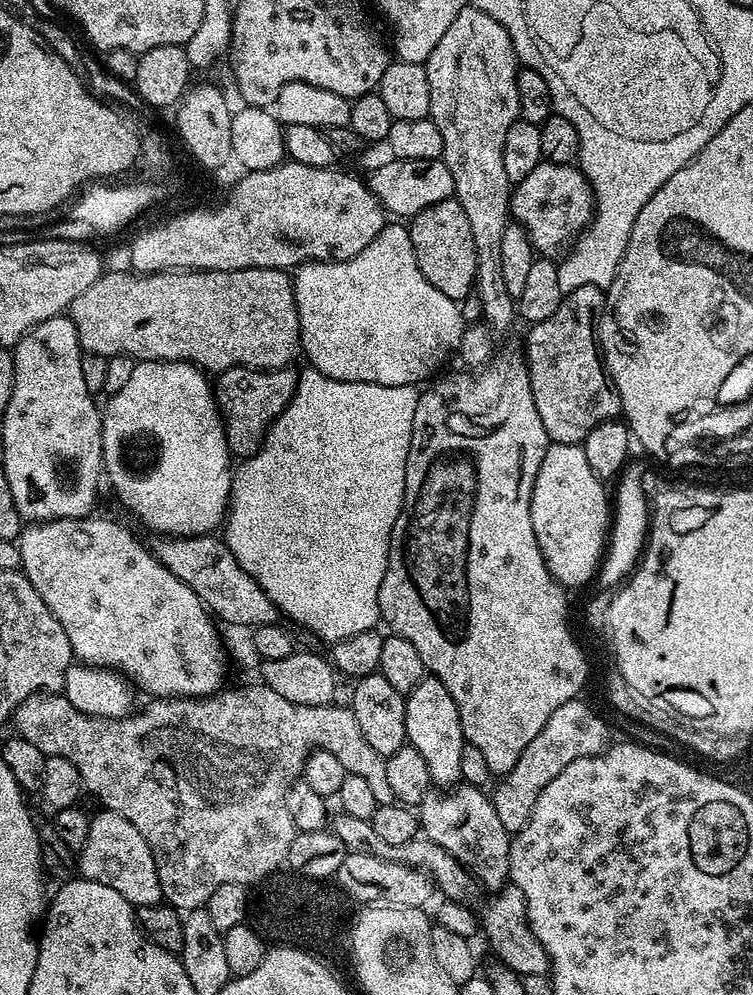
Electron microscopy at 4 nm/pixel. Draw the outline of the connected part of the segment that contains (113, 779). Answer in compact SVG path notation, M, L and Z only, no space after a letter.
M256 682L253 688L240 688L237 692L228 691L221 690L215 692L213 696L199 698L160 698L152 702L152 705L145 712L136 710L127 716L120 717L119 720L104 720L100 716L87 716L85 712L77 710L68 701L67 696L42 692L25 698L13 712L10 721L11 727L16 727L13 728L15 735L26 738L26 742L34 742L34 746L38 746L38 750L42 750L45 757L57 756L74 762L80 775L81 785L87 791L89 788L94 795L100 796L102 802L100 804L105 809L126 818L126 821L132 823L134 829L142 834L142 838L149 844L156 859L157 876L160 879L163 899L177 910L205 907L210 894L214 894L214 890L218 890L218 886L223 884L251 885L253 882L259 882L265 876L275 873L279 869L276 867L285 863L290 850L290 842L298 833L295 826L292 825L290 810L286 810L284 796L288 792L288 785L303 773L304 763L308 761L310 753L315 749L321 748L334 754L338 758L338 762L342 762L347 775L366 778L366 783L370 785L370 791L373 792L377 805L393 803L392 791L386 779L385 757L380 756L378 750L370 750L370 742L366 742L366 738L362 738L362 730L358 727L358 718L354 718L351 707L339 708L336 702L326 705L296 705L294 702L282 698L281 694L276 694L263 682Z

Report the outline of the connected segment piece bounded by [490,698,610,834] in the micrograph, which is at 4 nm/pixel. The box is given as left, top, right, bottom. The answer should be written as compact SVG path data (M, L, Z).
M577 698L566 702L558 706L554 714L550 714L538 738L534 738L534 742L530 742L530 746L522 750L515 766L497 783L500 785L497 786L496 793L491 793L490 799L494 810L509 834L515 834L524 829L534 810L534 802L538 802L538 794L542 794L545 786L554 778L558 778L558 774L562 774L562 770L566 770L570 762L578 758L596 756L608 747L609 725L604 722L599 711L591 712L582 701L583 699Z

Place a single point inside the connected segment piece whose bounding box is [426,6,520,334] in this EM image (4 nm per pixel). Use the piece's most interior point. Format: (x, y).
(473, 94)

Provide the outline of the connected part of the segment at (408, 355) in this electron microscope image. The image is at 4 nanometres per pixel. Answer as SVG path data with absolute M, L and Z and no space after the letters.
M390 222L366 246L365 250L346 260L338 261L305 261L293 273L293 288L295 304L299 314L301 349L308 356L309 365L319 370L326 377L338 381L362 381L365 384L406 385L418 384L420 380L430 375L448 356L450 350L457 351L460 346L466 323L462 320L459 303L447 298L437 287L430 285L429 280L422 274L414 254L413 242L409 237L408 228L400 222Z

